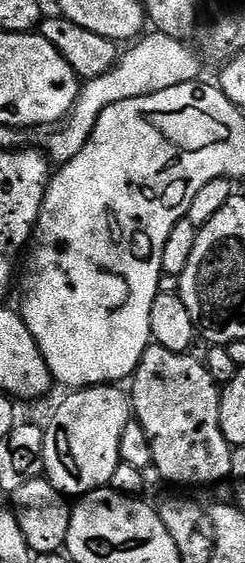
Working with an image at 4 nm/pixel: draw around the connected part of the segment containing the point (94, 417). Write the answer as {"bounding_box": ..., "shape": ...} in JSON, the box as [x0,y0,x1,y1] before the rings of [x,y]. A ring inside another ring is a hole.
{"bounding_box":[44,384,132,496],"shape":[[[118,384],[75,389],[58,406],[54,419],[44,426],[44,477],[63,496],[81,496],[109,487],[112,472],[122,461],[122,437],[132,421],[132,399]]]}

